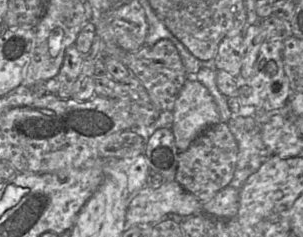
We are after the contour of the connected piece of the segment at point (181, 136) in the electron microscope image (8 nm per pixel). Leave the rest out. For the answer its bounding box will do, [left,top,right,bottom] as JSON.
[172,80,221,152]

